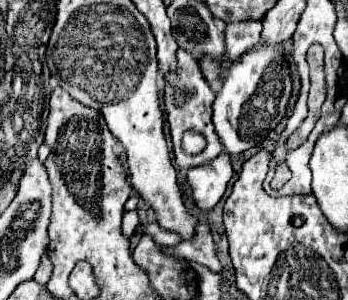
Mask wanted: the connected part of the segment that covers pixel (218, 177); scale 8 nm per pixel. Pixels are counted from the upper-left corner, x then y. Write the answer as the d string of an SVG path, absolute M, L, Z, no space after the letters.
M221 152L217 158L213 158L203 166L189 168L187 182L193 190L193 198L197 206L203 210L211 210L225 194L231 176L233 176L233 168L229 154L225 152Z

